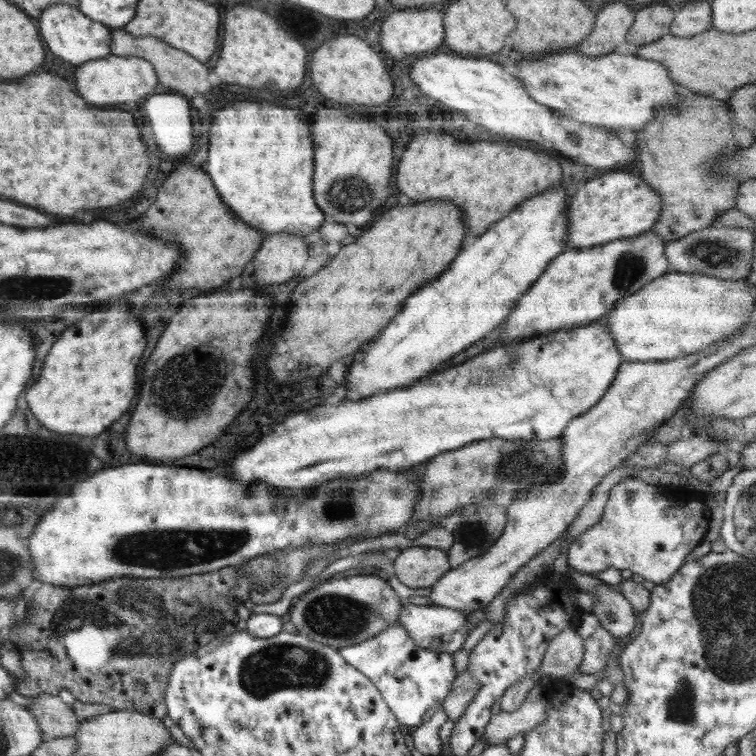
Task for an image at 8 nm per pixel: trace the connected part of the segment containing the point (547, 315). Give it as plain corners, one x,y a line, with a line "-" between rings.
650,230
592,249
566,249
550,261
544,273
516,302
512,314
506,318
504,332
493,346
514,344
554,330
577,328
598,321
614,309
618,299
638,292
646,283
672,270
664,255
665,244
662,236

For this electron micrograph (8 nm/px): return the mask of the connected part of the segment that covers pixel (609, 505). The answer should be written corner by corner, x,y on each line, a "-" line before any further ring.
638,477
625,478
611,489
601,520
574,539
569,545
569,566
572,571
576,570
576,573
591,575
602,572
610,566
621,571
628,568
645,580
662,584
662,582
670,580
680,570
681,566
684,566
686,556
698,544
706,540
708,525
709,508
700,500
675,501
667,498
661,487
650,485

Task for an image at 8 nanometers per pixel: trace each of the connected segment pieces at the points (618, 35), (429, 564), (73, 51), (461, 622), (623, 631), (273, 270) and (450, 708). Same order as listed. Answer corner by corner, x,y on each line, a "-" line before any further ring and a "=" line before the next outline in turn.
608,4
596,15
594,30
589,36
581,40
575,47
575,52
584,56
604,56
613,52
616,46
625,41
626,34
635,19
632,12
625,4
=
430,547
401,550
392,565
398,580
411,589
432,587
450,569
446,550
=
54,4
44,10
46,18
40,18
42,38
50,46
52,54
72,62
84,64
90,60
97,60
110,56
110,27
102,22
96,22
88,15
82,14
78,7
70,4
=
405,602
399,615
398,623
407,633
409,640
420,646
419,648
434,652
435,654
452,654
462,650
465,639
468,636
466,629
466,619
456,610
446,609
440,606
416,606
=
601,584
595,589
595,606
590,614
596,615
604,630
615,638
635,634
636,614
624,596
=
278,232
278,234
266,235
261,248
256,251
256,255
251,260
254,265
253,275
256,284
260,286
270,286
270,284
282,284
298,274
309,258
308,252
313,238
308,239
304,234
288,234
=
466,672
456,676
452,685
450,685
448,695
442,701
442,709
448,714
450,720
453,720
454,723
460,720
462,713
474,699
476,691
478,691
478,684
476,684
474,678

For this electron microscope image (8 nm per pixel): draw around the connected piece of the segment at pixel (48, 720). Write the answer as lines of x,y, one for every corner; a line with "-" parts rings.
38,694
38,696
32,697
32,701
26,709
34,715
34,719
38,722
40,731
43,732
43,741
74,736
80,729
81,720
76,717
74,710
68,704
64,703
58,695

